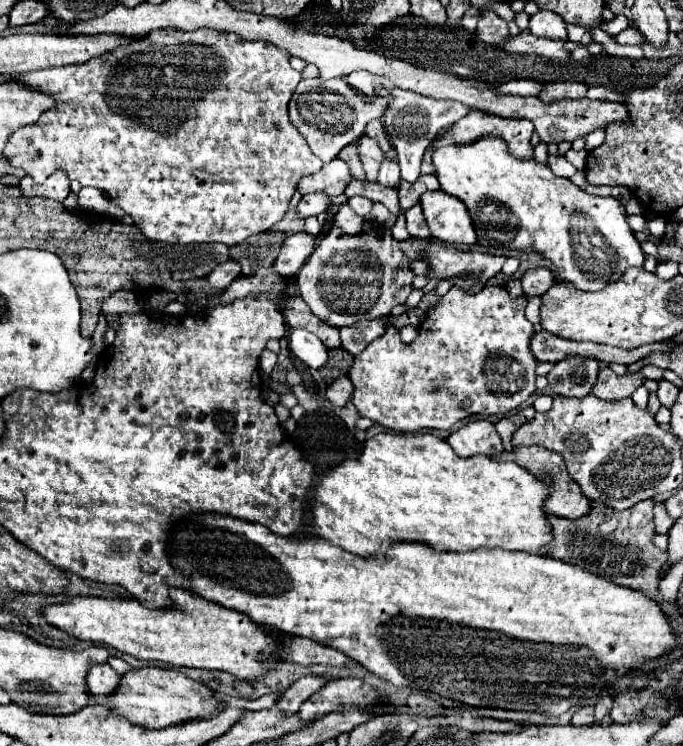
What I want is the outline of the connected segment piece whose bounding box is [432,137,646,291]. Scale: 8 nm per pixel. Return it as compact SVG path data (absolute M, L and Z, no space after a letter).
M498 137L436 149L432 163L442 191L466 203L480 245L538 253L554 265L556 283L570 283L580 291L600 291L608 283L620 281L628 267L644 267L646 255L626 223L628 215L618 199L584 193L536 159L514 159Z

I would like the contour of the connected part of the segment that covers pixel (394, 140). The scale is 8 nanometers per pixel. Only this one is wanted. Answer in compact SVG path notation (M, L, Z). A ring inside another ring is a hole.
M354 71L348 75L348 83L362 95L374 97L376 89L386 89L390 93L390 101L388 107L382 115L382 125L390 137L390 143L394 145L394 151L398 153L398 163L400 163L400 171L402 171L402 179L414 183L420 177L420 163L422 163L422 155L426 151L426 147L432 143L432 139L442 131L452 127L452 123L460 117L464 117L466 113L474 111L472 107L460 105L456 101L436 101L430 97L420 97L418 93L412 91L402 91L396 89L390 81L386 81L384 77L366 73L366 71Z

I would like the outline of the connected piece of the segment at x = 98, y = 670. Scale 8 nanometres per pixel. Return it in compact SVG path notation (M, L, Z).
M94 665L92 673L88 673L90 693L98 699L100 705L108 705L106 697L112 695L120 685L120 675L110 665Z

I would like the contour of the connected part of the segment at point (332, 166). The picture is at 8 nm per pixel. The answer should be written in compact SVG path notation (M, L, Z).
M334 159L332 163L324 165L318 173L306 175L298 181L298 191L302 195L308 193L326 193L328 197L342 195L346 185L350 183L350 171L348 165L342 159Z

